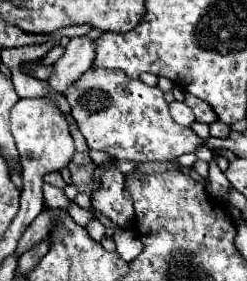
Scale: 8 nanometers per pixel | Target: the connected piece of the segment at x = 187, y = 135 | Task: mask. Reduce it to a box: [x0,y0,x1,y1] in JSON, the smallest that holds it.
[66,68,202,164]

